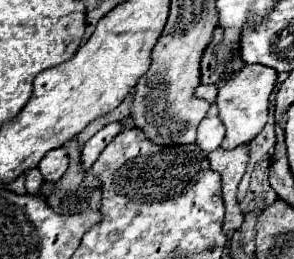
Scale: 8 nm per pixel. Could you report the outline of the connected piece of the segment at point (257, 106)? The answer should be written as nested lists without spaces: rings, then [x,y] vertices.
[[[246,64],[244,70],[240,70],[234,78],[230,78],[228,82],[224,82],[220,86],[216,106],[220,110],[220,120],[226,126],[226,136],[222,140],[222,148],[232,150],[242,144],[250,144],[264,130],[266,120],[268,120],[268,106],[270,106],[268,102],[270,102],[274,84],[276,84],[276,76],[278,76],[278,72],[274,72],[274,68]]]

